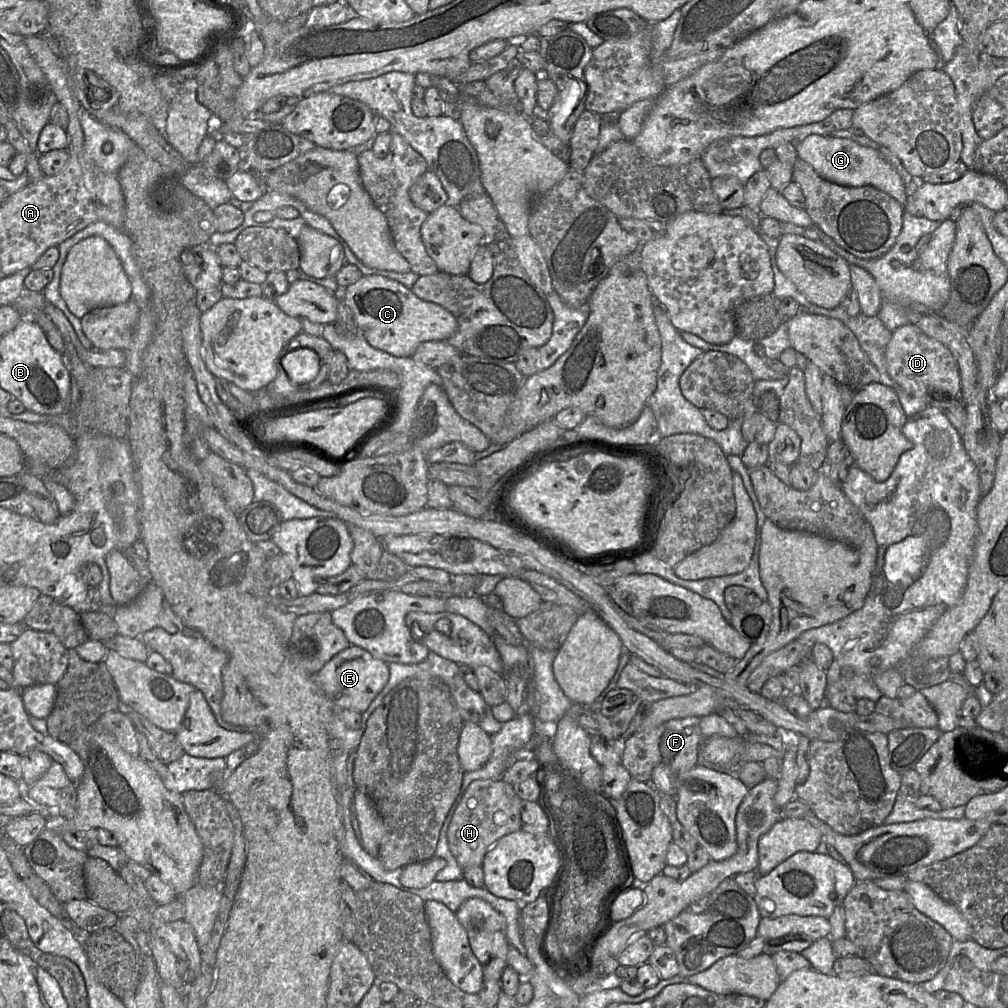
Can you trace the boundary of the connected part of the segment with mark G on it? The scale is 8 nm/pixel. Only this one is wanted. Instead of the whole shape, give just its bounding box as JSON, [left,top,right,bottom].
[795,135,907,206]

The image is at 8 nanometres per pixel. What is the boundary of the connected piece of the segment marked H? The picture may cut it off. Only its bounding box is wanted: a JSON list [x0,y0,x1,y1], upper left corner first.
[447,779,522,866]

